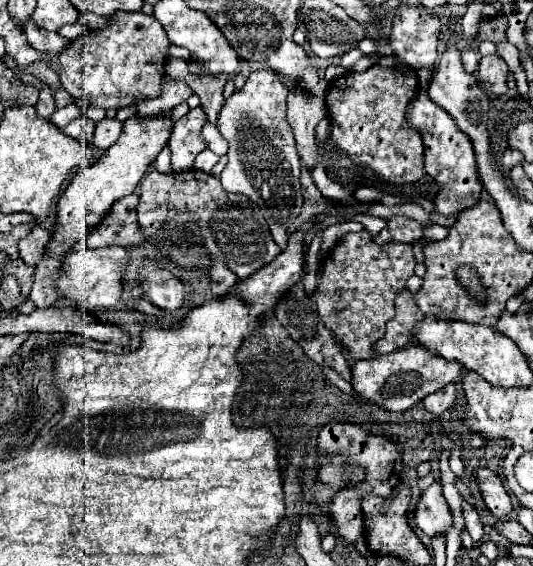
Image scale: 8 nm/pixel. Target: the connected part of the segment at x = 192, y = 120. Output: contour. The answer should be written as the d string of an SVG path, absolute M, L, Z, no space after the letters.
M198 105L194 109L190 109L188 115L184 115L180 121L174 123L174 131L168 141L174 173L190 171L194 167L196 155L206 149L206 141L200 135L206 121L208 121L206 113Z

